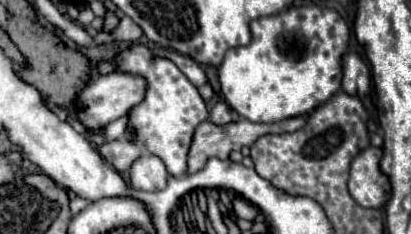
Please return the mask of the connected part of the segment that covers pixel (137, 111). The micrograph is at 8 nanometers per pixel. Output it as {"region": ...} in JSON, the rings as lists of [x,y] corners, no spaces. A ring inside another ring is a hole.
{"region":[[[135,43],[115,55],[115,65],[121,73],[139,75],[147,81],[145,99],[129,111],[129,129],[135,135],[135,141],[143,145],[151,155],[159,157],[169,175],[181,177],[187,169],[187,151],[191,145],[193,131],[199,123],[207,121],[209,111],[199,95],[197,87],[185,77],[185,73],[165,57],[157,57],[147,45]]]}

